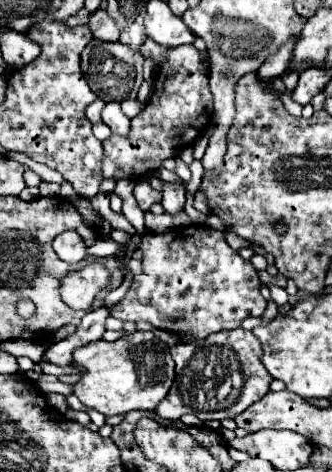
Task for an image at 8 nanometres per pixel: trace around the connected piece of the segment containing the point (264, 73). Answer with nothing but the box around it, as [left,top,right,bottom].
[257,41,293,81]

